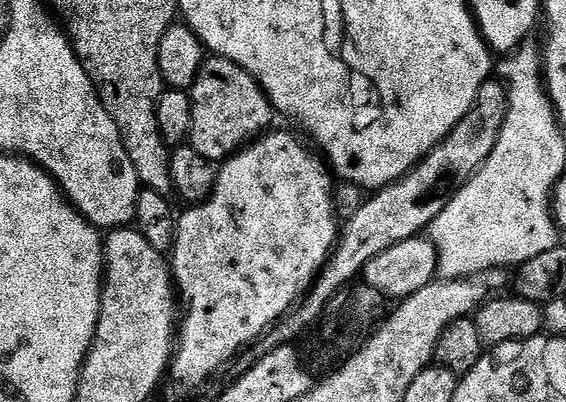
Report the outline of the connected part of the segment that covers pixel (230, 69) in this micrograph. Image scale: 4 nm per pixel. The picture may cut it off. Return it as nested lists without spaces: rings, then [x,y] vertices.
[[[214,55],[208,56],[200,67],[189,90],[191,98],[191,131],[189,144],[195,148],[198,155],[214,163],[222,163],[233,153],[239,152],[244,145],[252,142],[257,137],[272,128],[271,117],[273,118],[273,106],[267,98],[267,92],[257,84],[253,75],[245,71],[237,63],[233,63],[224,57]]]

